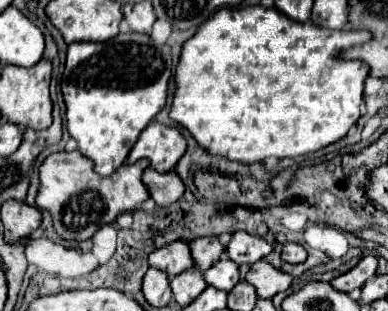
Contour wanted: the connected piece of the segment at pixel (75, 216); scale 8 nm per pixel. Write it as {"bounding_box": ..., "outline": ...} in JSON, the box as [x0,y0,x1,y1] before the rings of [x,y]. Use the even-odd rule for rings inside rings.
{"bounding_box":[36,151,150,239],"outline":[[[80,151],[52,153],[40,167],[40,191],[36,203],[52,213],[54,229],[62,239],[90,239],[100,229],[100,225],[112,223],[124,209],[134,211],[136,205],[150,197],[146,185],[142,183],[142,173],[148,165],[148,159],[140,159],[136,163],[122,165],[122,169],[110,177],[102,177],[94,171],[94,163]]]}

